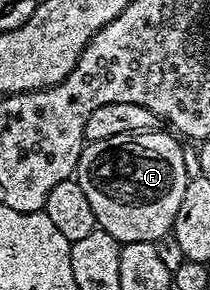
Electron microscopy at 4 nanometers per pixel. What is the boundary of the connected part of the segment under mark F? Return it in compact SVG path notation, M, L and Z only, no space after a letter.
M163 128L140 130L121 136L109 136L109 140L87 142L83 147L73 177L81 184L85 197L93 207L98 229L109 232L109 236L113 236L120 244L156 243L161 236L172 233L177 208L181 208L181 200L185 196L189 173L187 174L187 158L179 147L180 139L174 133L171 134L166 134Z

